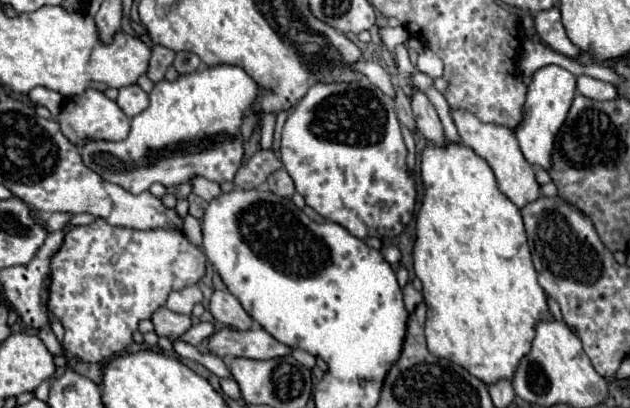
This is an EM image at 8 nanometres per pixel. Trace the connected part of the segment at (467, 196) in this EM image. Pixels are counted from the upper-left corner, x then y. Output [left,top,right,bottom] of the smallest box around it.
[413,143,551,385]

